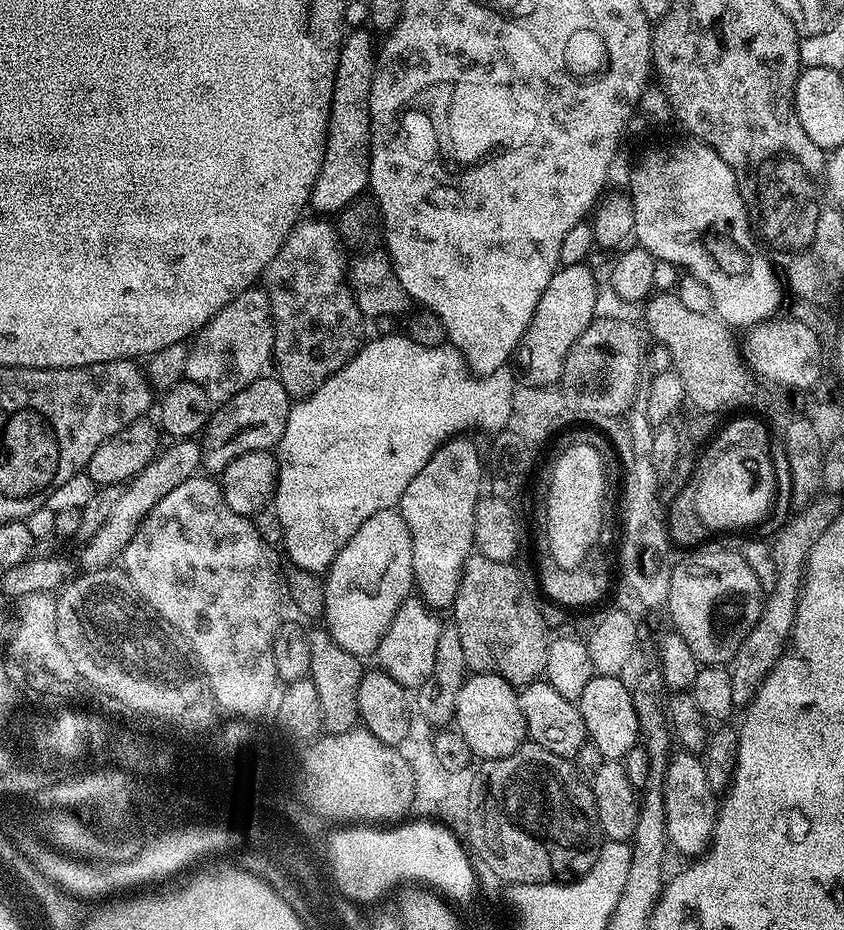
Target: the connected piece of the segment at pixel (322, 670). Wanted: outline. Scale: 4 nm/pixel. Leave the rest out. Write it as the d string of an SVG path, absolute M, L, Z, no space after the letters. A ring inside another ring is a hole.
M326 630L308 632L310 642L310 670L314 690L318 690L318 706L322 706L323 731L340 735L357 727L360 711L358 710L358 686L362 682L366 668L361 657L342 650Z

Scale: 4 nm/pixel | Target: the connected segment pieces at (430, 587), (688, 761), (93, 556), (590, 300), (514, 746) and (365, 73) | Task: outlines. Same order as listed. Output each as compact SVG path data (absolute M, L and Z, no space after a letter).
M479 447L472 451L472 476L464 478L464 468L452 468L452 484L434 484L440 480L446 480L450 476L446 468L442 472L438 470L426 470L422 476L414 474L410 486L400 499L398 510L406 522L406 530L410 532L412 539L412 578L415 591L419 599L423 600L428 608L432 610L451 609L458 594L460 579L464 573L464 563L468 561L469 556L474 552L474 514L476 513L476 504L482 498L480 492L480 483L486 476L486 468L482 463L482 452Z
M683 750L677 751L669 759L668 772L664 780L665 830L667 843L672 844L688 858L704 856L712 845L712 837L716 835L716 813L718 796L712 792L706 780L703 759L699 755Z
M180 438L177 439L174 446L157 452L155 458L141 470L135 478L123 485L120 490L118 502L114 502L114 510L110 510L110 518L83 545L84 548L84 568L95 570L115 565L123 557L126 546L134 538L134 534L140 529L140 524L148 517L150 510L174 490L174 486L182 486L191 476L197 475L201 471L200 463L200 445L195 439Z
M587 263L563 265L556 269L546 290L542 290L534 318L514 353L515 359L520 359L525 385L544 384L544 380L552 380L552 376L560 372L560 361L565 361L566 354L570 354L570 346L574 346L574 342L578 342L580 335L592 325L597 315L596 276L588 267Z
M477 672L469 675L457 696L454 728L466 738L466 746L470 746L473 757L481 761L491 762L514 754L526 740L517 689L494 674Z
M349 31L338 54L322 170L314 182L310 201L311 207L316 207L320 211L317 213L320 214L338 214L351 200L355 200L369 187L368 171L372 165L370 86L376 73L378 44L377 41L372 41L373 33L368 32Z

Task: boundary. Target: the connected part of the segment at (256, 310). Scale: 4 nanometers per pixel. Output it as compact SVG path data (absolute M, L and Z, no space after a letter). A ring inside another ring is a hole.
M249 290L238 294L230 306L226 306L205 328L200 329L188 349L185 377L193 380L202 390L206 390L213 405L219 406L225 400L234 398L265 375L272 360L272 337L274 325L270 311L270 300L263 291Z

